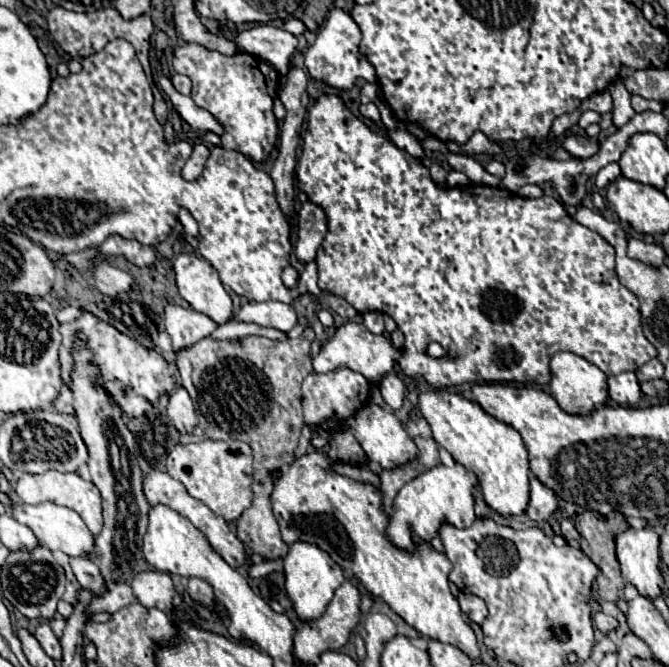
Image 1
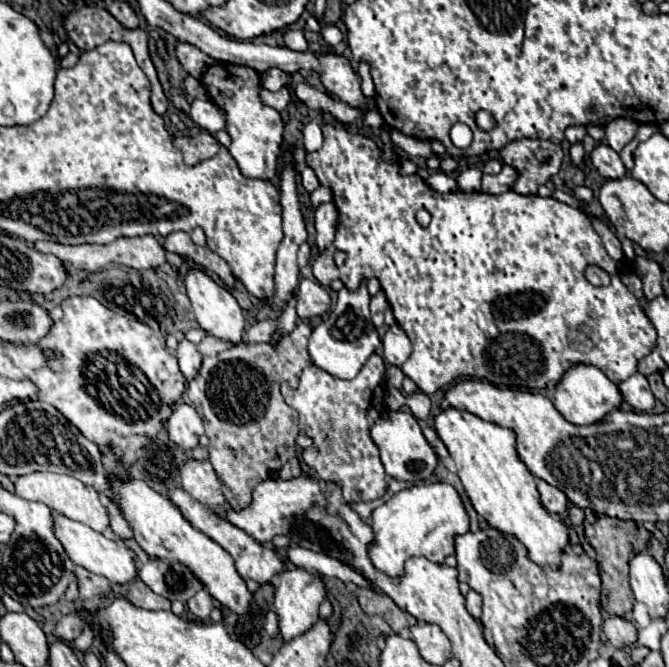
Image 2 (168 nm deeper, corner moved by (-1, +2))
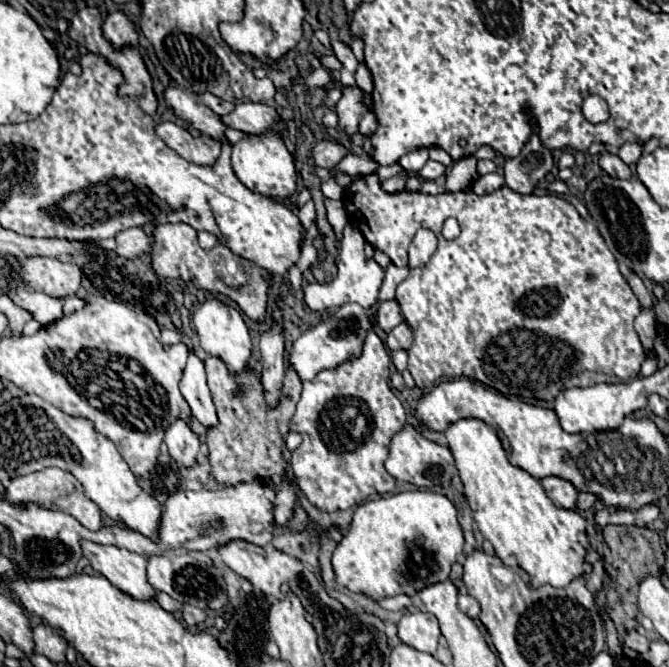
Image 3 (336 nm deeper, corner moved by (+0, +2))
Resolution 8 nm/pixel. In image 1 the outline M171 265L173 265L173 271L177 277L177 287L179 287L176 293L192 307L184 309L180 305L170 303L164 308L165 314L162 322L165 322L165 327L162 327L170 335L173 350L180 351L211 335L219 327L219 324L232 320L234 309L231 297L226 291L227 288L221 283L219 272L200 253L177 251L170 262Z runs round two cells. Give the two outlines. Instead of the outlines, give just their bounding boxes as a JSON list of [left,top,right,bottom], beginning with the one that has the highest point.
[[170,251,234,324],[162,303,219,351]]

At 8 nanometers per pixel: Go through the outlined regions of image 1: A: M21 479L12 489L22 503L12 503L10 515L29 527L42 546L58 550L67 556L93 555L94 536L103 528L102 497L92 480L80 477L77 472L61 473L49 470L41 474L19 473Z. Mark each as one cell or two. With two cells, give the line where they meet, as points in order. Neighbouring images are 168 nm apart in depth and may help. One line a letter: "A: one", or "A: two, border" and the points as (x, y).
A: two, border (22, 502), (38, 503), (49, 501), (72, 508), (93, 536)

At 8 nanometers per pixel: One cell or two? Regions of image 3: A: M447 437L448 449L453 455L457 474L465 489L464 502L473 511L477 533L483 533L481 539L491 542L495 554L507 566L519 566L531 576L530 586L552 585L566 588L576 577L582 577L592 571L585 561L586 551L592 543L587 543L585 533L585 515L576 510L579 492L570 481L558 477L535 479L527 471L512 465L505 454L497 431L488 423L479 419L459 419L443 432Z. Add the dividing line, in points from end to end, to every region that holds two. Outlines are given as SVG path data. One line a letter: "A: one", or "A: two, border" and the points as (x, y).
A: two, border (540, 479), (540, 485), (546, 496), (556, 506), (575, 510)

